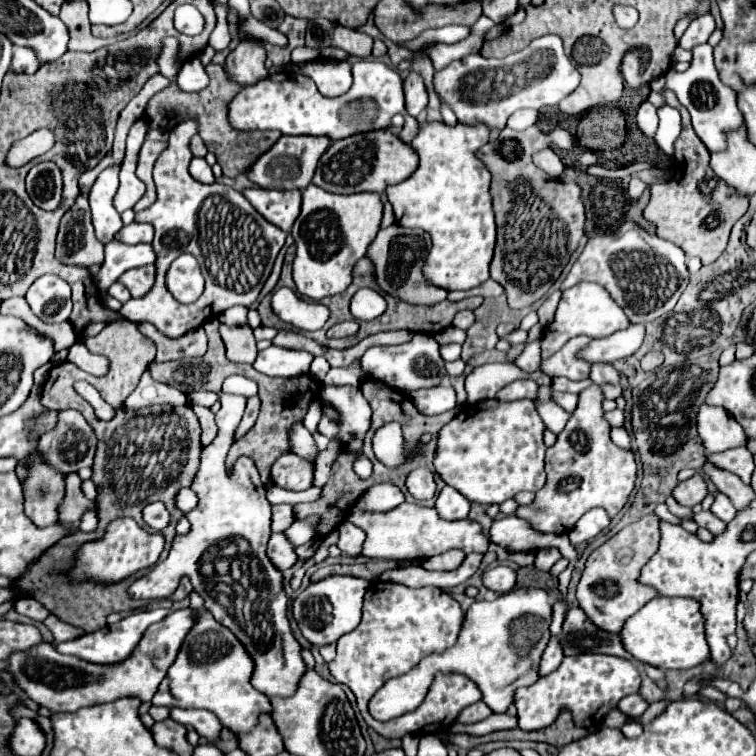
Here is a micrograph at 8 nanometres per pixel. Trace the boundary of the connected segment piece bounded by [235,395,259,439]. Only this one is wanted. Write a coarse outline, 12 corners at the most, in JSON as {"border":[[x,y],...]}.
{"border":[[259,396],[247,399],[235,439],[245,435],[257,421]]}

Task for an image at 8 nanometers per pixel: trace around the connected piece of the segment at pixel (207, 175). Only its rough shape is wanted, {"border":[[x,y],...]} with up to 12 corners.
{"border":[[193,157],[189,173],[199,183],[213,183],[213,171],[203,157]]}

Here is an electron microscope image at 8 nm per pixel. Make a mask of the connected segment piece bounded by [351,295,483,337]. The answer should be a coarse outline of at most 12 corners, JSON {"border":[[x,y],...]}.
{"border":[[387,295],[387,311],[359,321],[351,337],[379,331],[431,331],[451,325],[453,315],[477,309],[483,297],[433,307],[407,305]]}

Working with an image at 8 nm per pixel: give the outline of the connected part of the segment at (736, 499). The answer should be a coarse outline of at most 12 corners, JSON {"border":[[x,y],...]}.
{"border":[[703,463],[715,487],[731,499],[737,511],[755,499],[753,489],[737,475]]}

